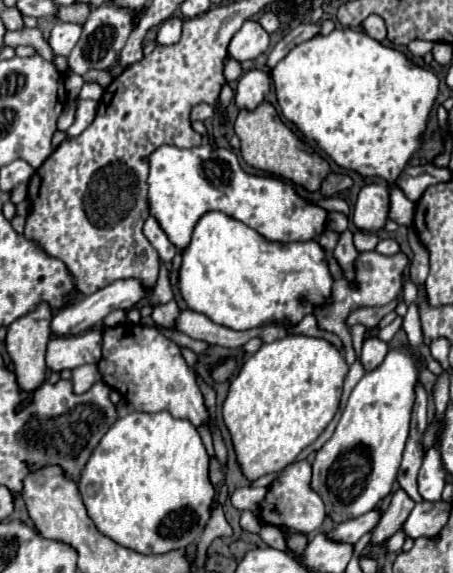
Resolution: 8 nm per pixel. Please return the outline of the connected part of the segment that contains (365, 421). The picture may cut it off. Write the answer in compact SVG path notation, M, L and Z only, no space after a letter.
M391 349L385 361L375 371L365 373L351 391L333 437L317 451L311 465L311 489L325 503L333 523L371 511L391 493L409 435L417 379L419 359L407 349Z

